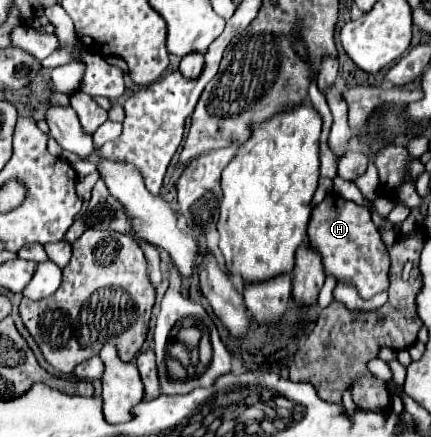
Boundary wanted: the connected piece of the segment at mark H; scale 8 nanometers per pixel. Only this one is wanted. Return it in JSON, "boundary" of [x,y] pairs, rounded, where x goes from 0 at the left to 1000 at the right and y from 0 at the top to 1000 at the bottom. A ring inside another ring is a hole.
{"boundary":[[[766,439],[724,485],[715,513],[715,549],[719,563],[747,581],[756,627],[780,632],[784,645],[817,645],[840,682],[863,682],[868,673],[900,664],[905,590],[849,471],[831,471]]]}

